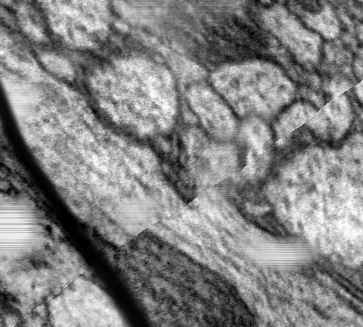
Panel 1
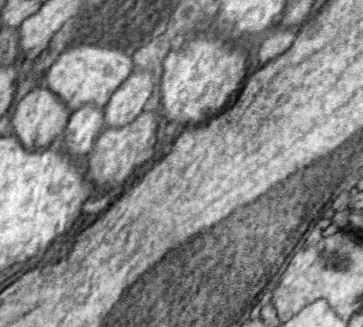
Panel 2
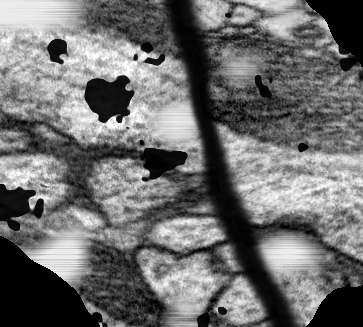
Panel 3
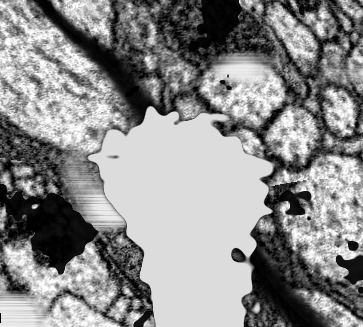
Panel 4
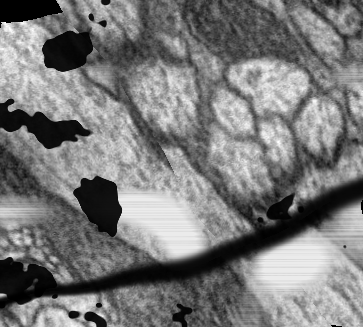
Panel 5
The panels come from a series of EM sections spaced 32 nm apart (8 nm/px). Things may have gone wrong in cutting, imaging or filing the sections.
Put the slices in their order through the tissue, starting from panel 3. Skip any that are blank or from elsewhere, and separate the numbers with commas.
3, 5, 4, 2, 1

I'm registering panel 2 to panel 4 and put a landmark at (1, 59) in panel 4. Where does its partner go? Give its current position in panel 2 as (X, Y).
(357, 69)

